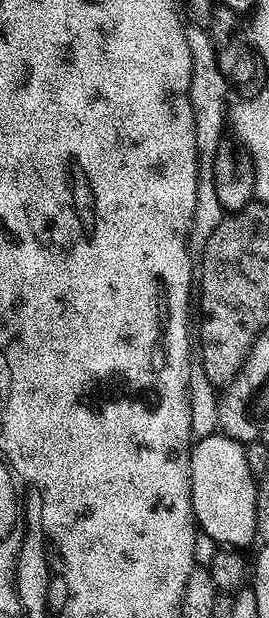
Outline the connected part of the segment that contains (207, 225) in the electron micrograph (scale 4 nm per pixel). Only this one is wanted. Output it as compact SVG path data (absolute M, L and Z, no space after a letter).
M187 28L187 41L189 42L189 54L193 58L193 70L191 71L191 85L187 91L189 102L193 106L193 122L195 123L195 141L197 142L197 154L199 155L199 177L197 178L197 206L193 214L193 236L196 241L202 242L217 230L222 222L225 209L217 198L217 189L213 186L213 158L217 154L217 146L225 139L223 123L229 120L229 103L227 104L227 85L229 80L223 76L217 64L217 54L211 33L206 28Z

